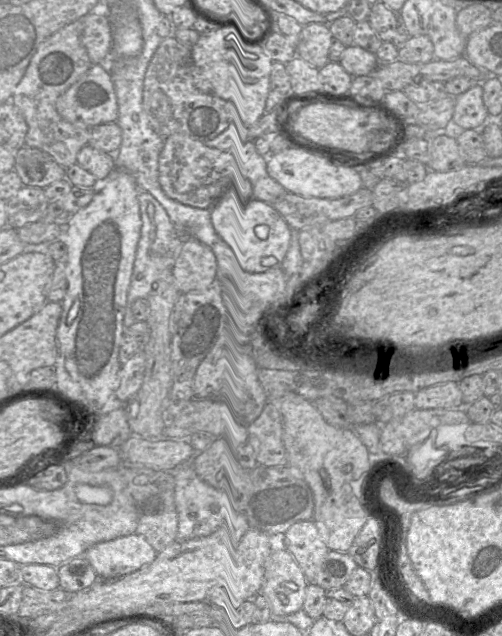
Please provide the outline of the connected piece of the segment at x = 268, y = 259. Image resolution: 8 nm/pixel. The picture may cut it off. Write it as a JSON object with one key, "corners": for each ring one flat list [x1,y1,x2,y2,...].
{"corners":[[226,189,211,208,211,222,244,271,263,273,281,268,293,230,271,204,255,198,242,200,234,189]]}

